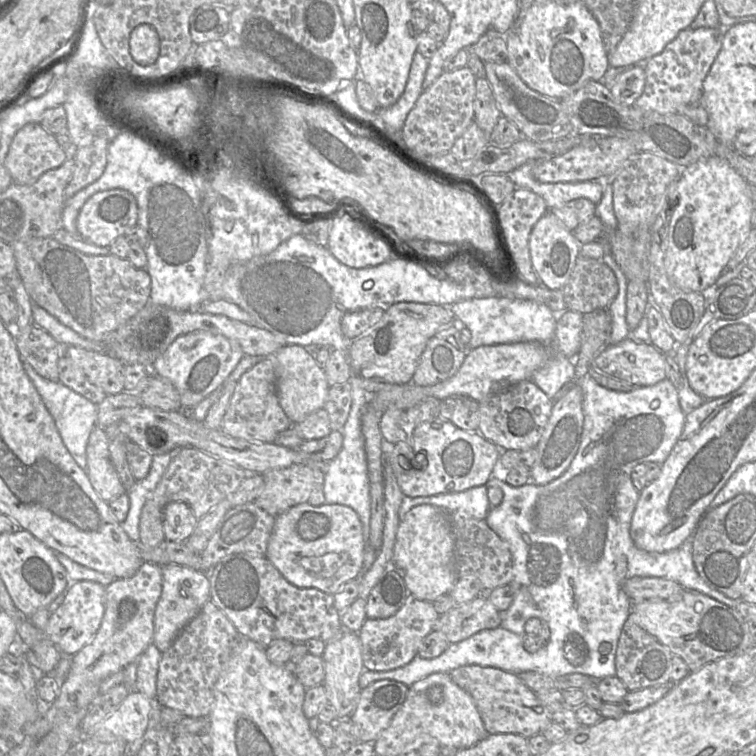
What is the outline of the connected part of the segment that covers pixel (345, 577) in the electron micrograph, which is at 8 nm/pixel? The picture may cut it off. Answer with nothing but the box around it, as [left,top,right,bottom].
[265,503,365,595]

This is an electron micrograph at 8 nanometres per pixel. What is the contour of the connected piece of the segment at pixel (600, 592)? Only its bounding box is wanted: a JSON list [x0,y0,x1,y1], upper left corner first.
[359,354,742,689]

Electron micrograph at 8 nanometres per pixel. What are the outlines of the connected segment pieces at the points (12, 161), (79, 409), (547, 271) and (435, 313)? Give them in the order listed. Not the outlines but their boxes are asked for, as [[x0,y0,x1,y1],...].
[[4,123,67,183],[23,362,98,470],[529,211,580,290],[347,302,465,395]]

